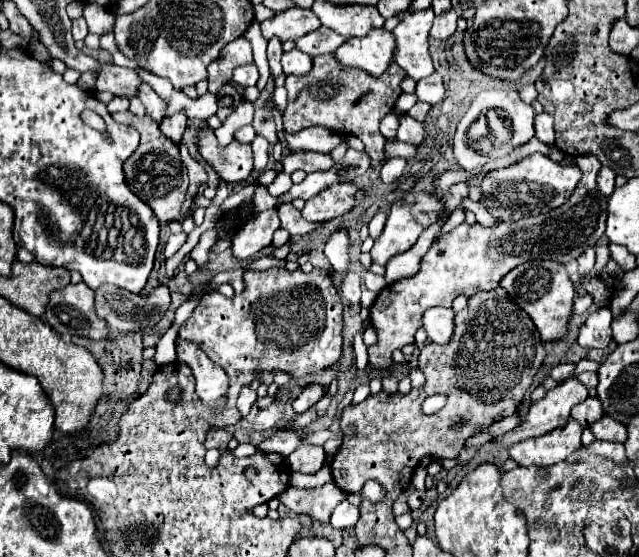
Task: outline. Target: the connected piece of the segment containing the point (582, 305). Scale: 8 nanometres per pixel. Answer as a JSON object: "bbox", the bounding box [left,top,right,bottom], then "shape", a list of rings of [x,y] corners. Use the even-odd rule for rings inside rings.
{"bbox":[573,293,593,314],"shape":[[[586,293],[585,295],[581,297],[576,297],[574,299],[574,304],[573,304],[573,314],[582,314],[586,312],[586,310],[589,309],[589,307],[593,304],[593,298],[591,294]]]}

